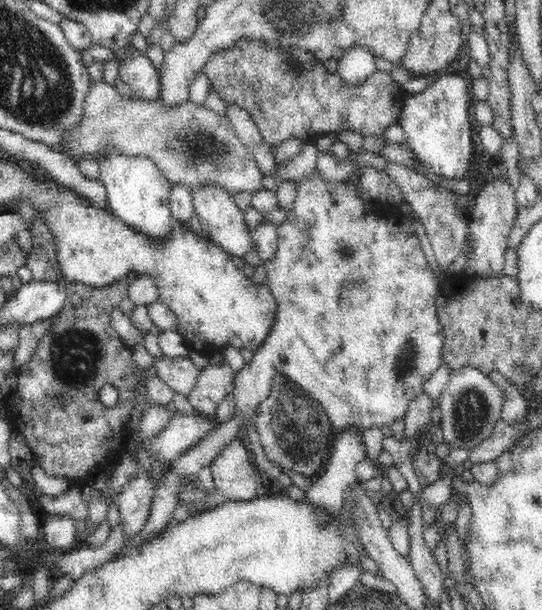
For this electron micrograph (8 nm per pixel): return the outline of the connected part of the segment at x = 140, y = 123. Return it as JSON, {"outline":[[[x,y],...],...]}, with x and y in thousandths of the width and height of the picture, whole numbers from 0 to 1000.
{"outline":[[[173,131],[164,144],[155,172],[151,200],[133,210],[129,216],[118,216],[118,252],[125,254],[137,267],[144,269],[155,259],[179,262],[197,261],[199,243],[218,243],[221,252],[234,256],[266,256],[280,262],[290,275],[315,303],[336,302],[354,311],[375,305],[410,307],[417,315],[467,316],[482,313],[485,307],[485,287],[474,270],[469,254],[446,234],[441,223],[424,203],[423,193],[399,187],[391,179],[358,170],[351,162],[339,164],[325,174],[310,174],[297,162],[258,164],[225,157],[218,146],[186,131]]]}

